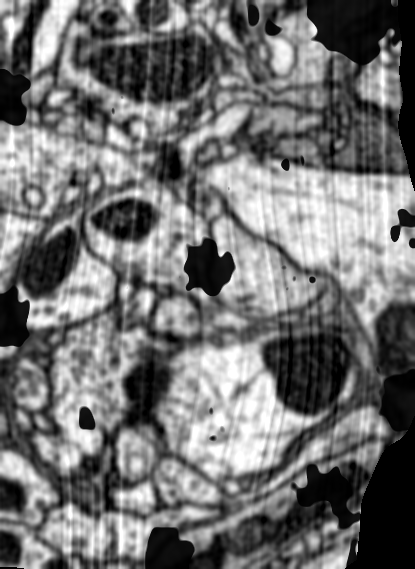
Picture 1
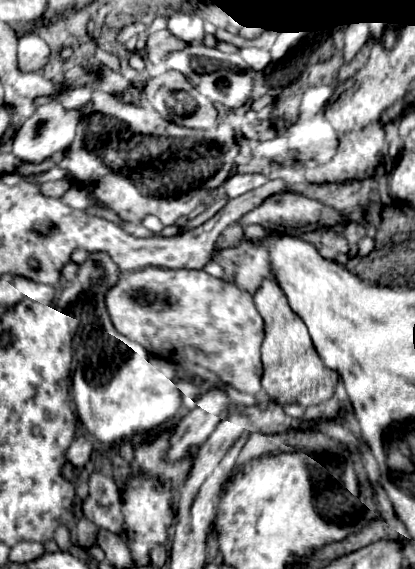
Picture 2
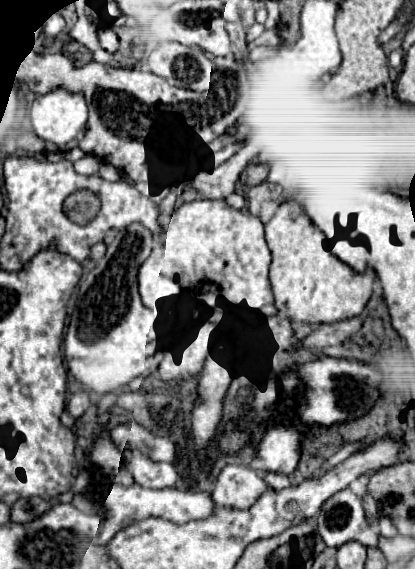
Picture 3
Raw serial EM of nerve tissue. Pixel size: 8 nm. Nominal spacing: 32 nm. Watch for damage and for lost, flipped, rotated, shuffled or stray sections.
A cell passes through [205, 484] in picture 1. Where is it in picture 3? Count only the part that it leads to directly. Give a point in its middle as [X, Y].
[237, 487]

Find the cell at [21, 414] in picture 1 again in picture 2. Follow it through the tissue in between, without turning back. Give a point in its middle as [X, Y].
[87, 533]

